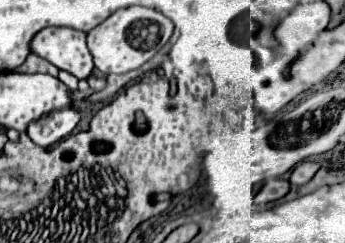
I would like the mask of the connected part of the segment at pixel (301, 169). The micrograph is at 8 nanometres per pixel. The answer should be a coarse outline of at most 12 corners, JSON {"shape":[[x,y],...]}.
{"shape":[[300,162],[290,174],[292,184],[306,184],[318,172],[318,162]]}

